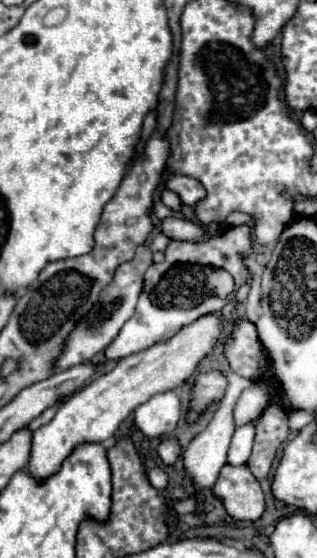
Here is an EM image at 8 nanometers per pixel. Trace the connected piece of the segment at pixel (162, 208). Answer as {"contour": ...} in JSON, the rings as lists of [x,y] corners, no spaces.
{"contour":[[[154,202],[150,213],[152,215],[155,215],[156,217],[158,217],[159,219],[163,220],[167,217],[170,216],[177,216],[180,218],[185,218],[185,215],[179,211],[179,212],[173,212],[171,209],[169,209],[168,207],[166,207],[162,202]]]}

